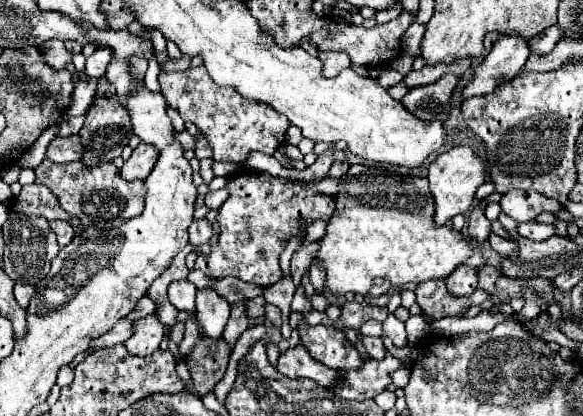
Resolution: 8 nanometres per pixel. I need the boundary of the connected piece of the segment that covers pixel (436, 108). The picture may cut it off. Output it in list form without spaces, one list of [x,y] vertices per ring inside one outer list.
[[[442,75],[438,81],[430,85],[420,85],[418,89],[410,89],[402,97],[402,105],[414,113],[414,117],[422,121],[446,121],[450,113],[452,93],[458,85],[458,75]]]

